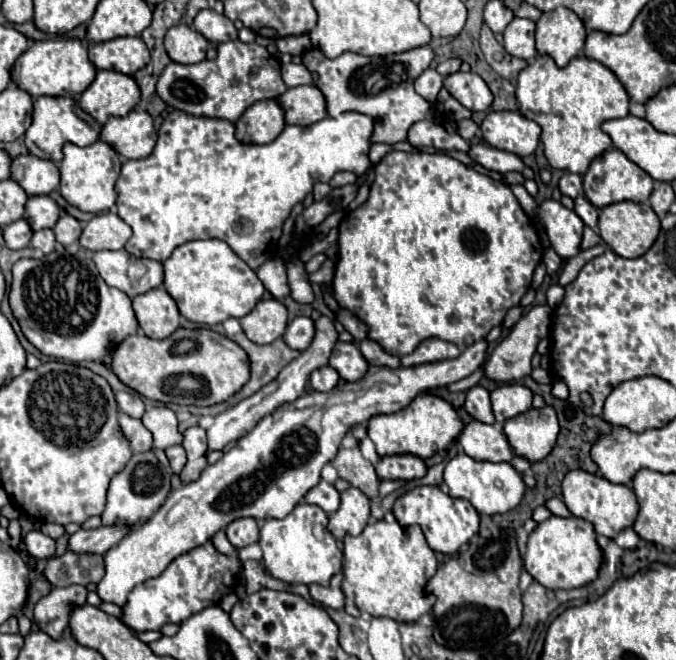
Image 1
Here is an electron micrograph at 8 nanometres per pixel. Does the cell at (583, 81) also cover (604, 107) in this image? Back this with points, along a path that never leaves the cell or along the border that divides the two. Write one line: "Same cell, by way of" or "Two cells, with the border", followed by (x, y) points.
Same cell, by way of (593, 92)

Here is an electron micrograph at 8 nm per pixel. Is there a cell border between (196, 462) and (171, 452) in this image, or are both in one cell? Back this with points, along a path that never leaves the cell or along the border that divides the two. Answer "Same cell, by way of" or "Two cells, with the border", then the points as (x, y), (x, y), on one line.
Two cells, with the border (178, 476), (181, 474), (183, 467), (185, 467), (185, 465), (187, 464), (186, 451), (182, 444)

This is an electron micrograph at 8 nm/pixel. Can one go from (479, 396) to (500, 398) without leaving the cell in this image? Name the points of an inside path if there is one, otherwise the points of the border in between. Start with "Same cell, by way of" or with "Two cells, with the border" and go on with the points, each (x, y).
Two cells, with the border (490, 393), (492, 416), (494, 416), (496, 423)

